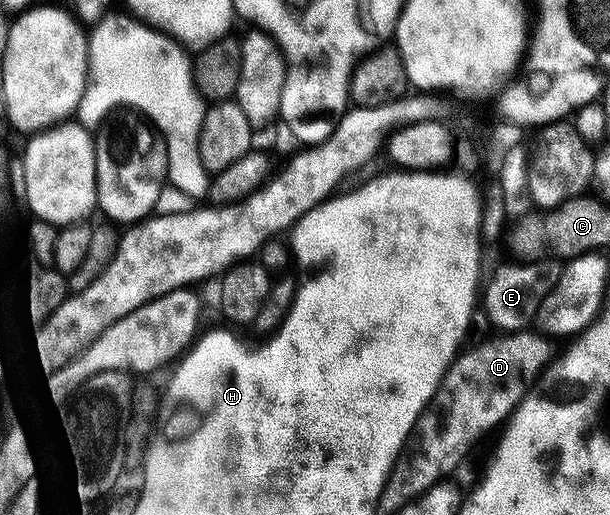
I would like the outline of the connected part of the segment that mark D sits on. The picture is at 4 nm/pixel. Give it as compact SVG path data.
M525 329L496 338L500 339L488 339L469 351L461 350L453 359L434 397L424 406L424 412L412 426L412 434L392 467L396 475L388 474L384 488L392 499L412 495L412 491L420 487L420 479L416 479L416 475L447 480L451 476L448 474L463 461L468 446L491 427L504 423L524 396L535 388L532 386L543 373L544 366L553 362L553 340L543 333Z

